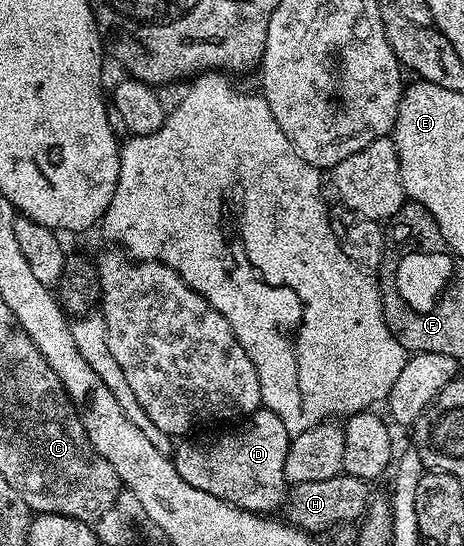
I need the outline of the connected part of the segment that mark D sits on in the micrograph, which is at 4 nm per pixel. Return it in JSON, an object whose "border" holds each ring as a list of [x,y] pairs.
{"border":[[[261,406],[256,412],[243,417],[239,422],[225,427],[223,430],[212,430],[209,436],[196,436],[184,438],[174,448],[174,463],[178,474],[190,482],[198,490],[206,490],[206,494],[214,494],[214,498],[222,498],[228,504],[236,504],[246,512],[257,514],[272,514],[285,503],[289,492],[289,483],[284,473],[284,463],[288,453],[290,435],[286,426],[282,426],[282,418],[274,414],[270,409]]]}

